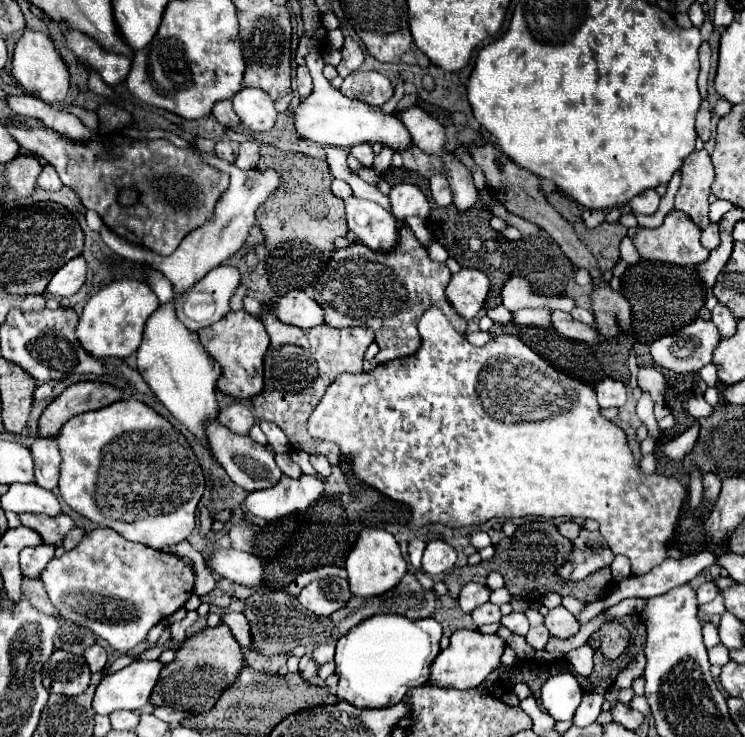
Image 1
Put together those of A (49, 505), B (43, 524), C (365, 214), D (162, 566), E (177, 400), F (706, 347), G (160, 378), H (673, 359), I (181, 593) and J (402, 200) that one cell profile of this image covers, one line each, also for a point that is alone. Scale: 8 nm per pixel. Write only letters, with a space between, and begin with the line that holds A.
A
B
C
D I
E G
F H
J

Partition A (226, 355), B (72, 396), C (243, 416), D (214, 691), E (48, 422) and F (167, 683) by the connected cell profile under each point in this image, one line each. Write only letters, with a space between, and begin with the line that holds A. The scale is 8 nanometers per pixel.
A
B E
C
D F

